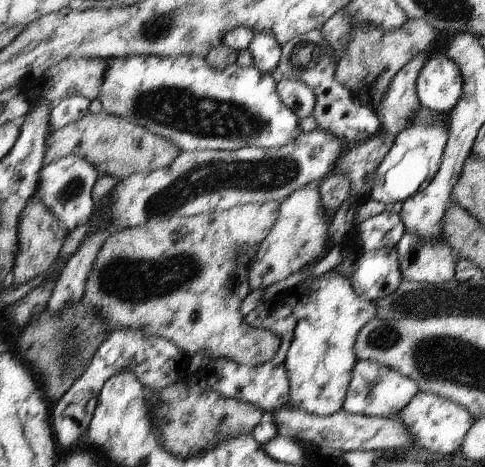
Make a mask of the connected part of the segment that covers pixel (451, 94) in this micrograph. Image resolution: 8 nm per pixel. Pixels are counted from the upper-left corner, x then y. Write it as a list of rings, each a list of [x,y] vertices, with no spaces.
[[[434,52],[418,80],[423,108],[448,115],[463,97],[463,88],[463,72],[459,65],[441,52]]]

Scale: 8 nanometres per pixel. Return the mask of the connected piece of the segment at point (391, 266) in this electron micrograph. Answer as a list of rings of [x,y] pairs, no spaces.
[[[396,248],[363,252],[354,262],[354,274],[350,280],[358,296],[366,301],[380,300],[394,294],[404,282]]]

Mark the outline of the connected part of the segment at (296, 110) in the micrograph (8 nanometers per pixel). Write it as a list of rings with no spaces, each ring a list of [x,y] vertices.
[[[284,77],[278,84],[279,97],[287,108],[299,118],[306,118],[315,112],[315,92],[303,81]]]

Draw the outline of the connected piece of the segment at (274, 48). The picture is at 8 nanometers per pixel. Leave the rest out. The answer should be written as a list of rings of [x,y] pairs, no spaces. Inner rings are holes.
[[[253,32],[252,42],[247,49],[252,56],[253,66],[264,73],[271,73],[281,60],[281,45],[270,32]]]

